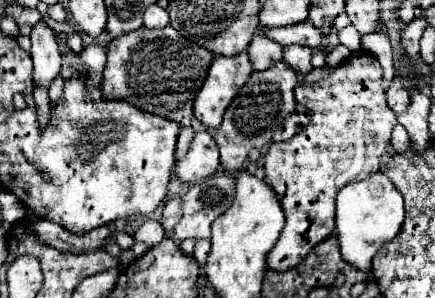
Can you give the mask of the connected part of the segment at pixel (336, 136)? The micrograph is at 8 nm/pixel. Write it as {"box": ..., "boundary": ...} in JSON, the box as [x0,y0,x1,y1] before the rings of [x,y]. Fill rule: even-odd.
{"box":[263,53,397,271],"boundary":[[[361,53],[349,57],[319,83],[299,83],[295,89],[297,103],[311,109],[311,123],[293,139],[271,143],[263,157],[265,181],[275,191],[287,219],[279,243],[267,257],[271,271],[297,267],[317,243],[335,231],[335,197],[339,189],[379,171],[391,131],[397,125],[397,115],[385,101],[381,79],[383,69],[377,57]]]}

